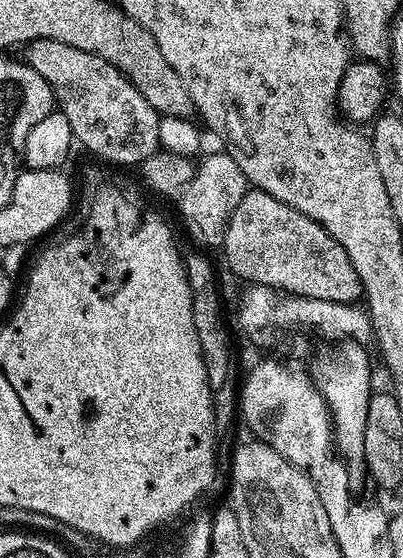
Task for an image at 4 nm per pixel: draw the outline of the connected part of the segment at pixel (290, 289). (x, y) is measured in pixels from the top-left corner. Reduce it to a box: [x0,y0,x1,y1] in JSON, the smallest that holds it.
[221,189,364,304]

